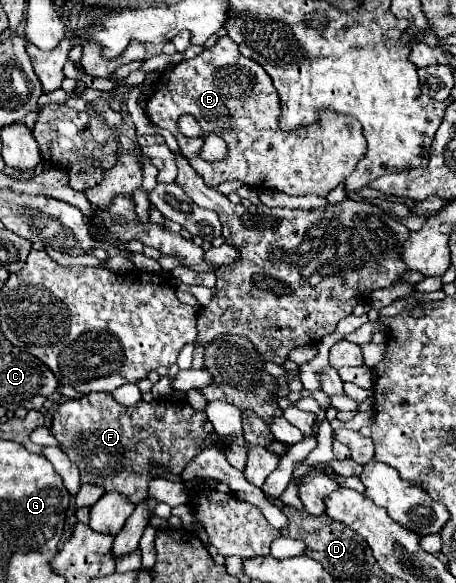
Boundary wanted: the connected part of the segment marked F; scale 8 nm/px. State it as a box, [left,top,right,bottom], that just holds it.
[50,393,212,505]

